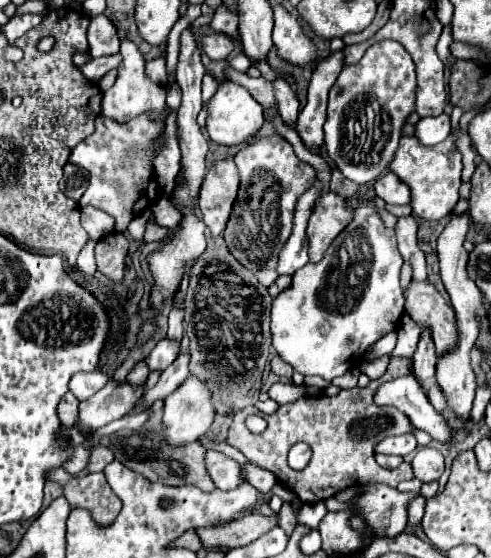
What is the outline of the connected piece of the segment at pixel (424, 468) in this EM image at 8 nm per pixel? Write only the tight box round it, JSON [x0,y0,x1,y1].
[412,448,444,482]

